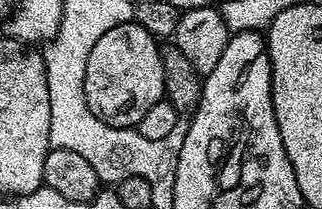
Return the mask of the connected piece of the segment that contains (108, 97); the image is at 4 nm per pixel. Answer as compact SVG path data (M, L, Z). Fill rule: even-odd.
M136 21L125 22L104 32L86 57L84 96L90 111L109 126L137 127L138 122L144 120L144 112L148 112L152 104L163 101L165 92L159 39Z

